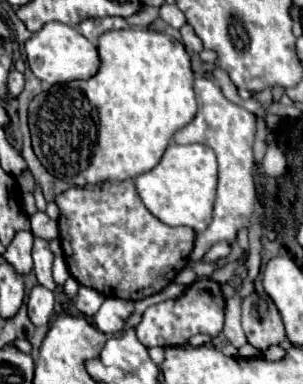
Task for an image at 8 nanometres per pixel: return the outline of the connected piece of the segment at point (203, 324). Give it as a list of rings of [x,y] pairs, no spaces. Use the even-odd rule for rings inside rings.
[[[196,280],[182,292],[182,296],[150,306],[144,312],[142,322],[136,326],[136,336],[146,348],[182,346],[194,334],[218,336],[222,332],[222,326],[224,326],[224,294],[220,284],[214,280]]]

